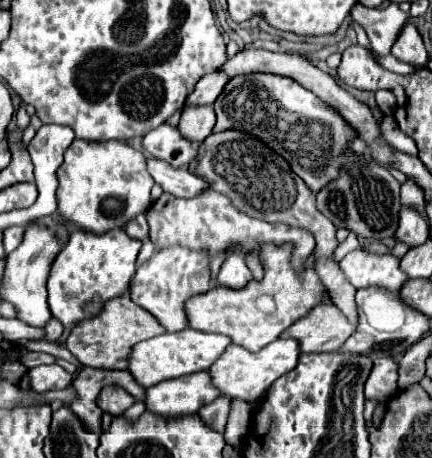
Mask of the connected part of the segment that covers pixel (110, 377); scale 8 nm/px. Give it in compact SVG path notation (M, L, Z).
M83 368L71 382L71 388L77 392L77 398L69 404L69 408L75 416L79 416L85 430L95 434L101 434L101 408L97 406L97 396L107 384L123 386L124 390L135 396L136 401L145 399L145 389L135 384L133 376L127 370Z

